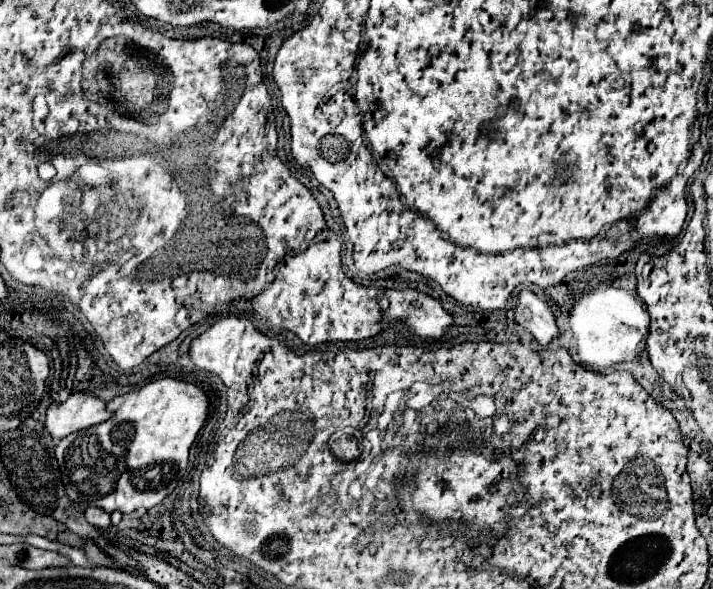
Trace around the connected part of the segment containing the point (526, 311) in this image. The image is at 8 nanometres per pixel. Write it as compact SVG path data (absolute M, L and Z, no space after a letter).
M530 289L520 291L514 309L514 319L520 327L530 331L540 345L548 345L550 339L558 335L558 327L554 323L550 307L542 299L538 299Z

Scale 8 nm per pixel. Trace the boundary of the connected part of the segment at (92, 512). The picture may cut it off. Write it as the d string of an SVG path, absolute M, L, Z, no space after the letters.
M88 507L86 509L86 521L98 529L108 529L110 527L110 515L98 507Z

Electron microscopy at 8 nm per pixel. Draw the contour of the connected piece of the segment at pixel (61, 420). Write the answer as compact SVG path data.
M72 393L64 403L52 405L46 411L44 427L54 441L60 441L74 431L88 429L110 417L104 401L86 393Z

